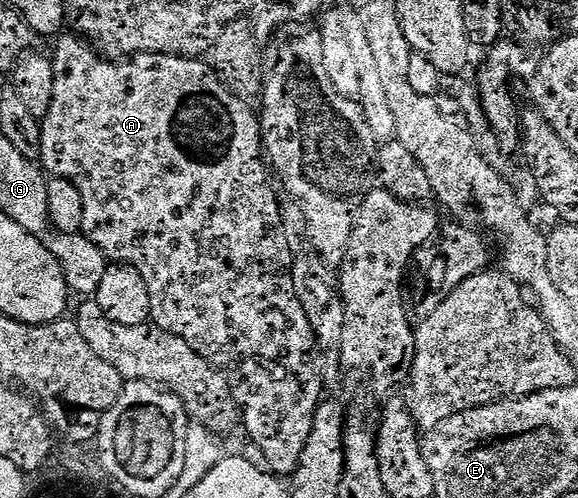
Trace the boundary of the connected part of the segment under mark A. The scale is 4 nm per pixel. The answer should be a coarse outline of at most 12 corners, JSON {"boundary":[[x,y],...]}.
{"boundary":[[51,53],[40,167],[292,477],[323,399],[256,111]]}

